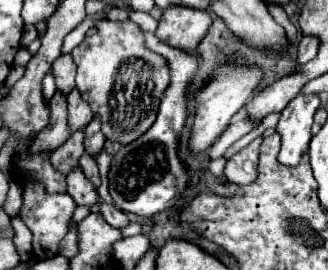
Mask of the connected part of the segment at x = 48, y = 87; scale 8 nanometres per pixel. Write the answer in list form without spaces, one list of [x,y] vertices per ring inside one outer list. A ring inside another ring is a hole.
[[[49,71],[43,78],[42,87],[45,101],[49,102],[56,91],[55,79],[51,71]]]

